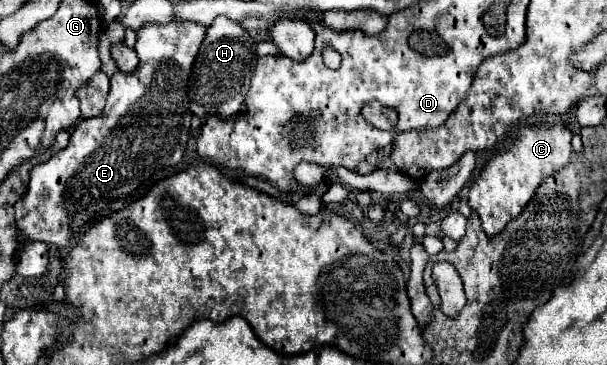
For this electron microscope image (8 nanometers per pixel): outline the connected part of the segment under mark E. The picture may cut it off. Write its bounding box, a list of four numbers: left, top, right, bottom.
[16,21,206,247]

